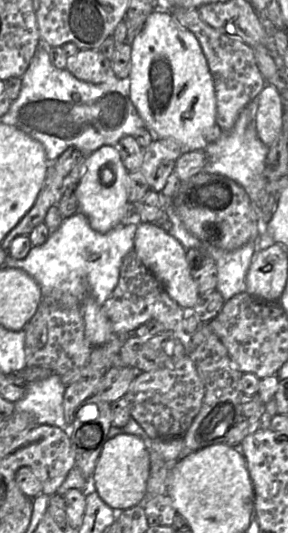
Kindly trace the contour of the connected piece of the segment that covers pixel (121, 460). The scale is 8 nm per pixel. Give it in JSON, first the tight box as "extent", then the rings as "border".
{"extent":[93,434,150,514],"border":[[[121,434],[105,443],[93,473],[93,486],[101,499],[112,509],[119,509],[116,514],[121,514],[121,510],[137,506],[145,498],[149,474],[150,453],[146,441]]]}

